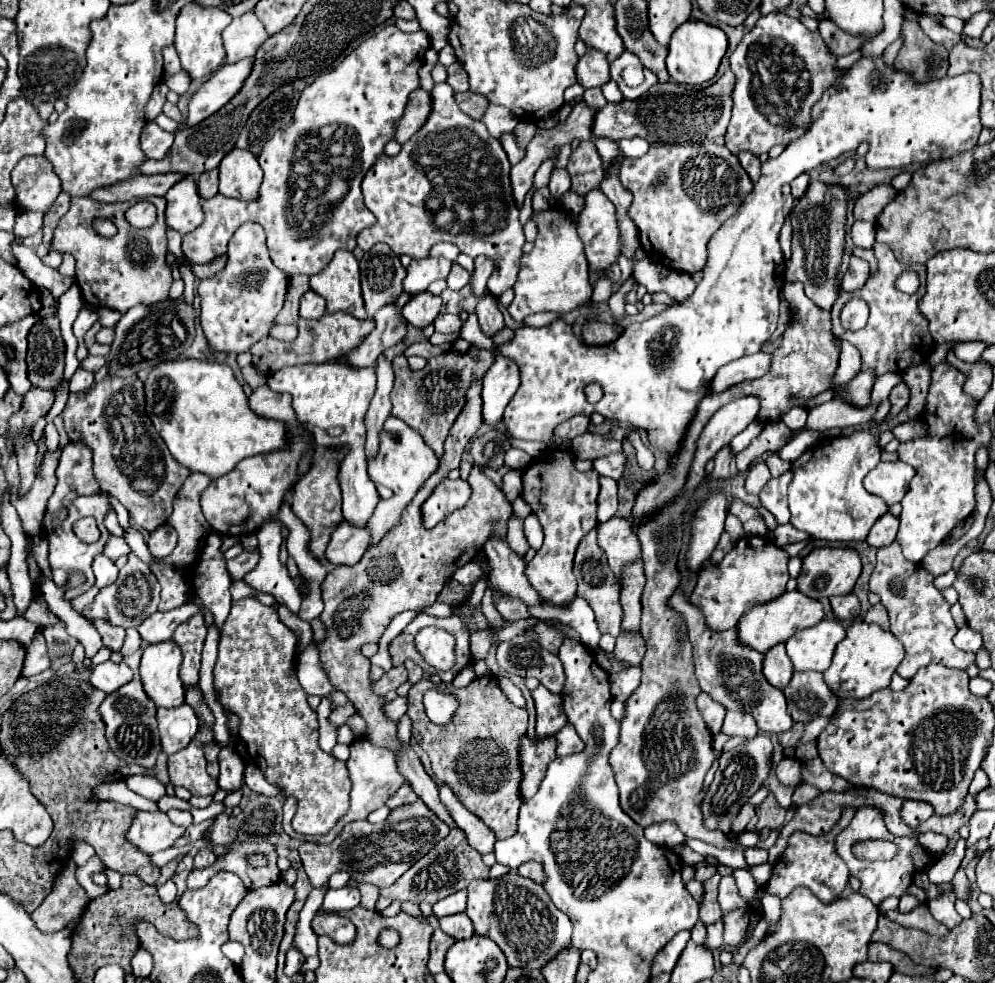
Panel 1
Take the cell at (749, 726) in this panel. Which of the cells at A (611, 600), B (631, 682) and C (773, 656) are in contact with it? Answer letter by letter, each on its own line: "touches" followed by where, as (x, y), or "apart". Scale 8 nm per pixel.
A: apart
B: apart
C: apart

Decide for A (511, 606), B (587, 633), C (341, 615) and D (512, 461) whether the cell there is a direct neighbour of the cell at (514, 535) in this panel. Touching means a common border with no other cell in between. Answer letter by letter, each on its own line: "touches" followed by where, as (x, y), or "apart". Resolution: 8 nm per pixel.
A: apart
B: apart
C: touches (507, 525)
D: apart

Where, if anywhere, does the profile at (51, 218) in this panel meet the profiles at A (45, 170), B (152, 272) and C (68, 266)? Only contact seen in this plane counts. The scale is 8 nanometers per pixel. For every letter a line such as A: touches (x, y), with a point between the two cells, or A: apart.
A: touches (53, 203)
B: touches (57, 221)
C: apart

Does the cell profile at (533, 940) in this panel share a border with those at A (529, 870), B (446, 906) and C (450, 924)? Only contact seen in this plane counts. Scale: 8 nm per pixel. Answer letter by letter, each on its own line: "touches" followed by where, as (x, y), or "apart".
A: touches (527, 877)
B: touches (467, 900)
C: touches (471, 921)

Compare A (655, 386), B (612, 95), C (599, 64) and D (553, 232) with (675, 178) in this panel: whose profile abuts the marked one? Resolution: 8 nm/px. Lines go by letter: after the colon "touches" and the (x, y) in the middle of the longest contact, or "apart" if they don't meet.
A: touches (723, 223)
B: apart
C: apart
D: apart

